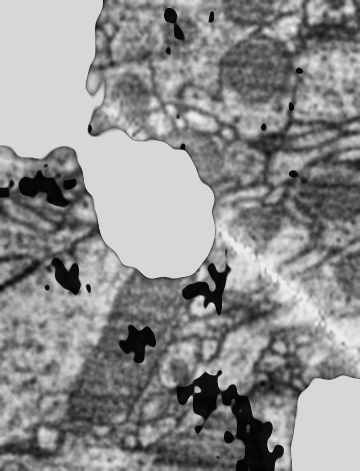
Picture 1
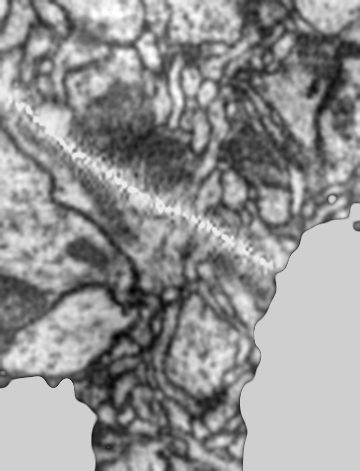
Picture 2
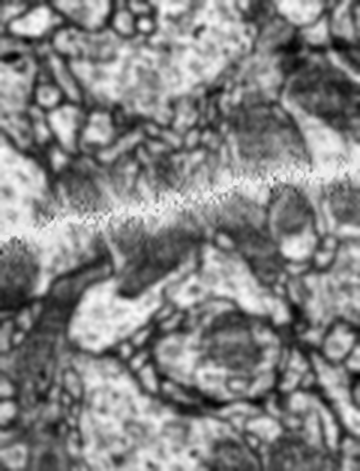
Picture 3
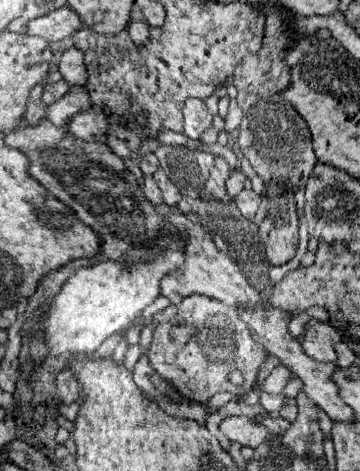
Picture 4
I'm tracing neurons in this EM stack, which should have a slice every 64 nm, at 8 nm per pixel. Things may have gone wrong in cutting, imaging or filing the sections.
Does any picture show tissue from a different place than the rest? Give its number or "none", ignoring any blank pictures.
1

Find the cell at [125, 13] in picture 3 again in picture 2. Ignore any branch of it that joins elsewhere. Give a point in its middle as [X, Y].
[151, 55]

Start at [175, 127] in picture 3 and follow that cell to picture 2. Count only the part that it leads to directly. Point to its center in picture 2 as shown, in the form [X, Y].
[191, 79]

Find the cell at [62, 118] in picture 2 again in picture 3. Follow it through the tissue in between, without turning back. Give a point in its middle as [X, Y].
[101, 132]

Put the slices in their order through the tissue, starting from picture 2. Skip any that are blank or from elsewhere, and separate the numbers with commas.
2, 4, 3

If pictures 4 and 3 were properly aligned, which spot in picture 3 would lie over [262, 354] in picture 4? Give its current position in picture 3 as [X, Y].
[276, 351]

